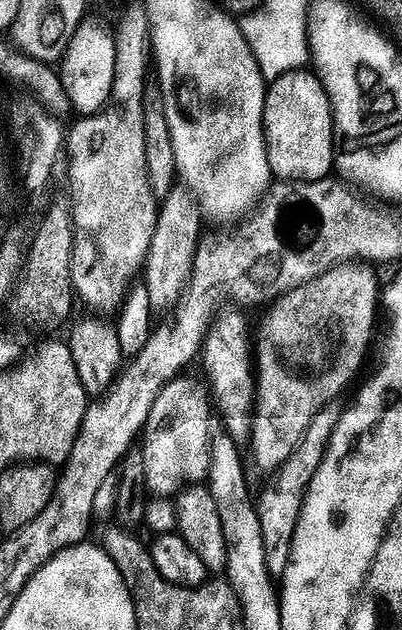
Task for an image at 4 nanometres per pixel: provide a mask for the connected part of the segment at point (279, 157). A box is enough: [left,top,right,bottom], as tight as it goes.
[264,69,336,185]

